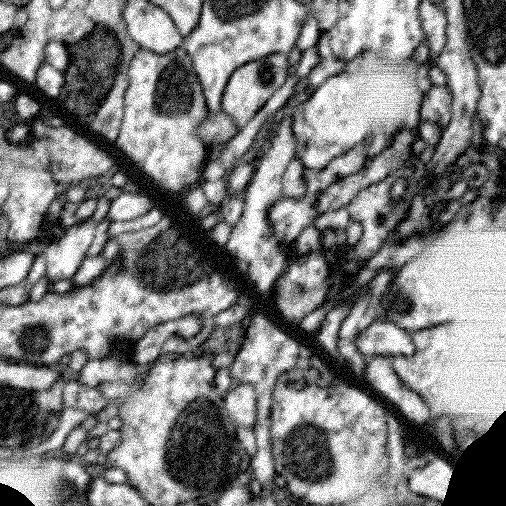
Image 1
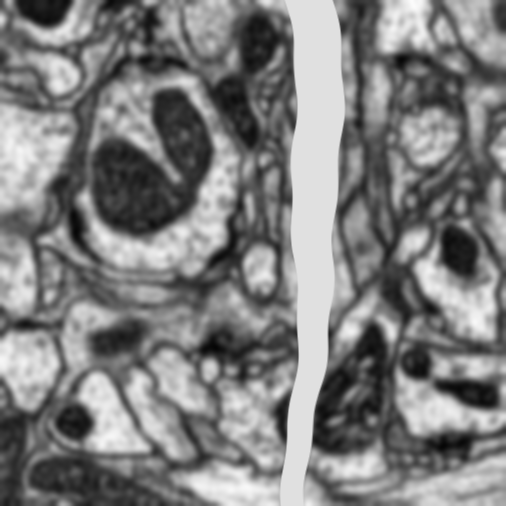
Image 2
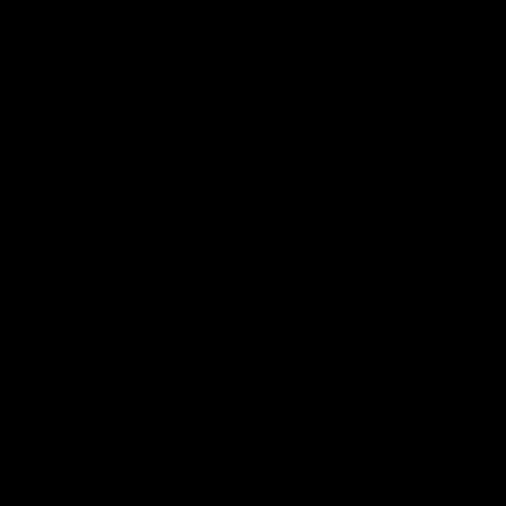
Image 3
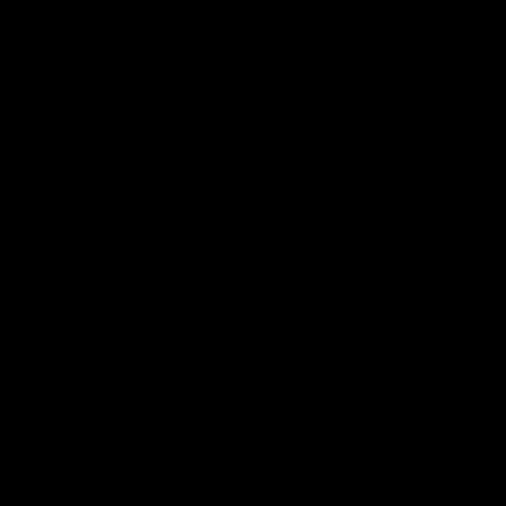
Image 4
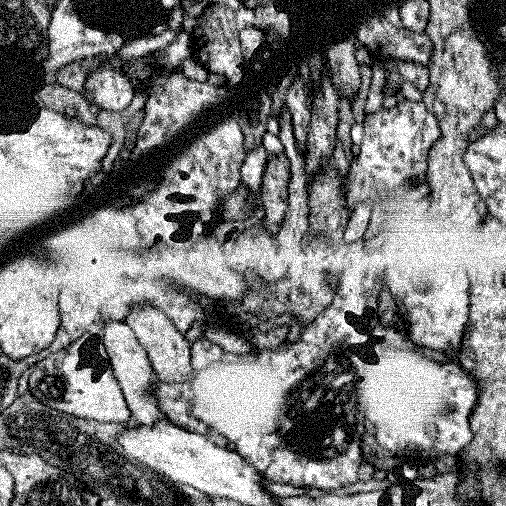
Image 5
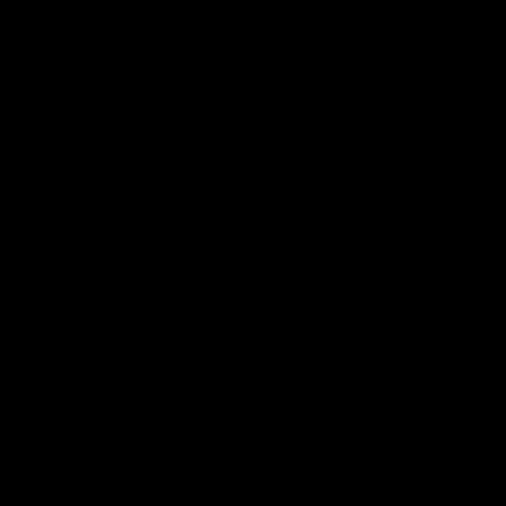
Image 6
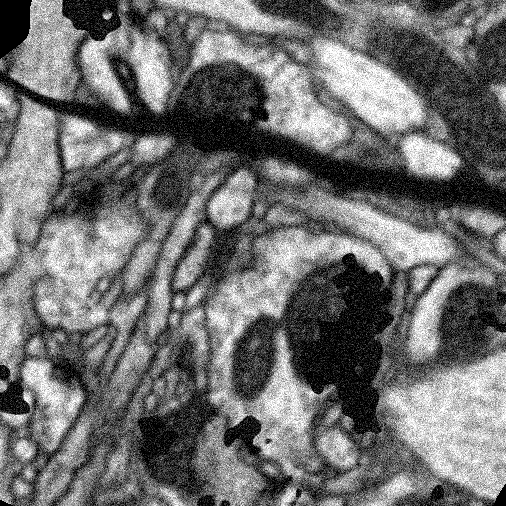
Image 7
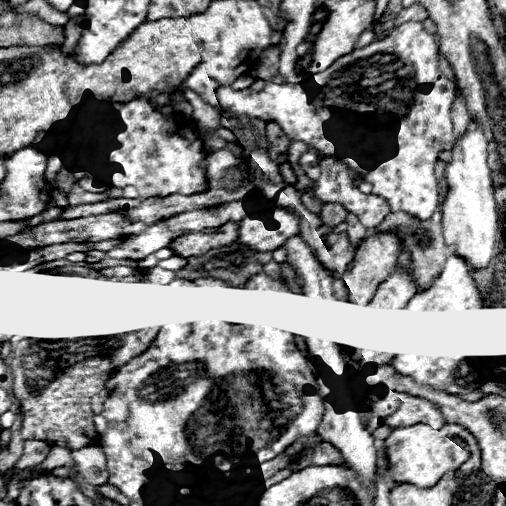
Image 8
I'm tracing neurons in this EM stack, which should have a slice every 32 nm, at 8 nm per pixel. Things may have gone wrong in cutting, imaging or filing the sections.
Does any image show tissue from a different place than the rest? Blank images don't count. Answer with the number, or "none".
1

